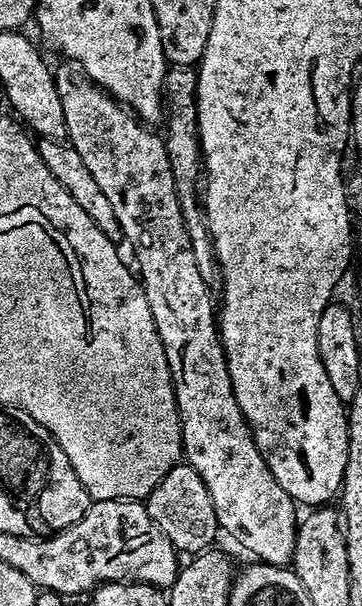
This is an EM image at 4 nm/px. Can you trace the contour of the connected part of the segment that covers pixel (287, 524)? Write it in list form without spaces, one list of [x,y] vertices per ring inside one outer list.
[[[64,59],[62,63],[60,68],[54,69],[54,73],[57,94],[61,94],[61,106],[65,109],[67,140],[75,147],[77,154],[81,154],[94,180],[109,197],[113,214],[117,214],[117,222],[123,231],[123,240],[131,247],[139,263],[137,275],[149,302],[149,314],[153,314],[153,326],[157,326],[157,334],[165,350],[171,385],[175,391],[183,439],[183,460],[193,466],[197,474],[201,474],[201,482],[205,482],[205,490],[209,490],[209,498],[213,498],[213,510],[224,533],[228,532],[245,551],[252,552],[256,561],[290,565],[300,521],[300,517],[295,516],[297,505],[293,497],[281,490],[281,482],[273,478],[273,470],[269,470],[261,450],[257,450],[251,427],[241,414],[241,406],[237,406],[233,382],[229,378],[227,355],[219,337],[217,304],[211,301],[213,288],[205,282],[205,278],[201,278],[201,270],[197,270],[197,258],[193,254],[181,202],[177,198],[173,170],[169,166],[169,154],[163,145],[164,137],[160,133],[158,136],[150,132],[147,129],[150,127],[130,108],[120,104],[91,80],[76,60]]]

